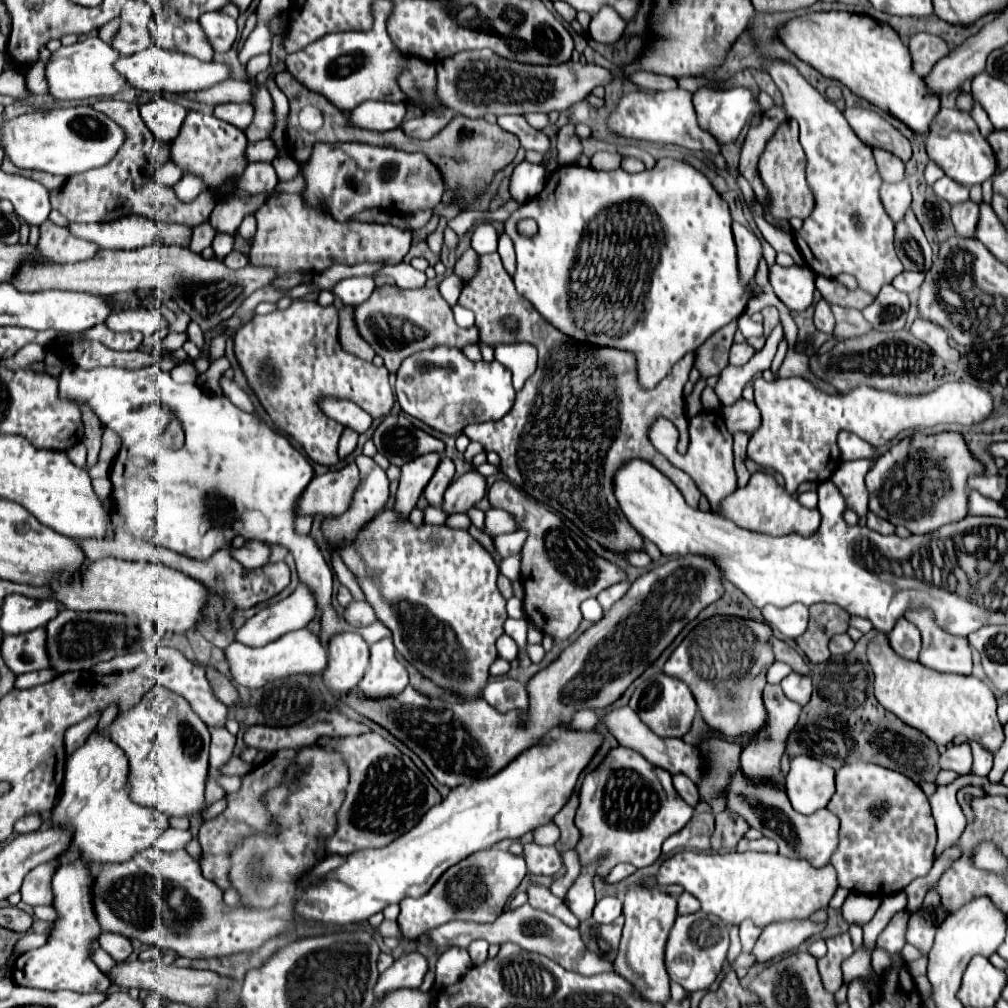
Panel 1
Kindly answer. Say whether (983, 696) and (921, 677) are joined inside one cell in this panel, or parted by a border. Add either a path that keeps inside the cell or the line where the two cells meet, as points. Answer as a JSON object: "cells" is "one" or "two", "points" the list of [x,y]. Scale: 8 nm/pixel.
{"cells":"one","points":[[953,690]]}

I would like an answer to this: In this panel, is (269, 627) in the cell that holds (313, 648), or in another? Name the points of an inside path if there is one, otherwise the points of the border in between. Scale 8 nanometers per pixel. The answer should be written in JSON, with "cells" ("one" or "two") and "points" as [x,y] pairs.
{"cells":"two","points":[[236,640],[247,644],[249,647],[262,647],[280,639],[291,631],[308,627]]}

